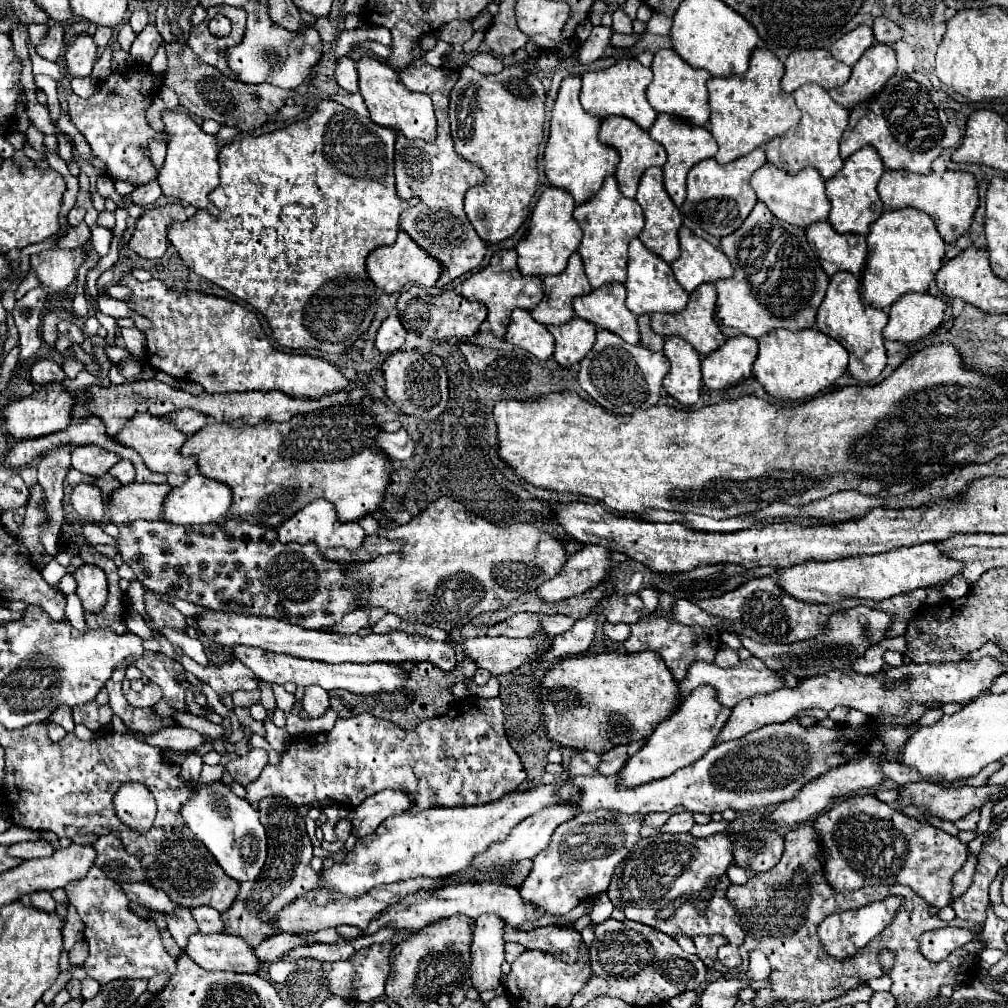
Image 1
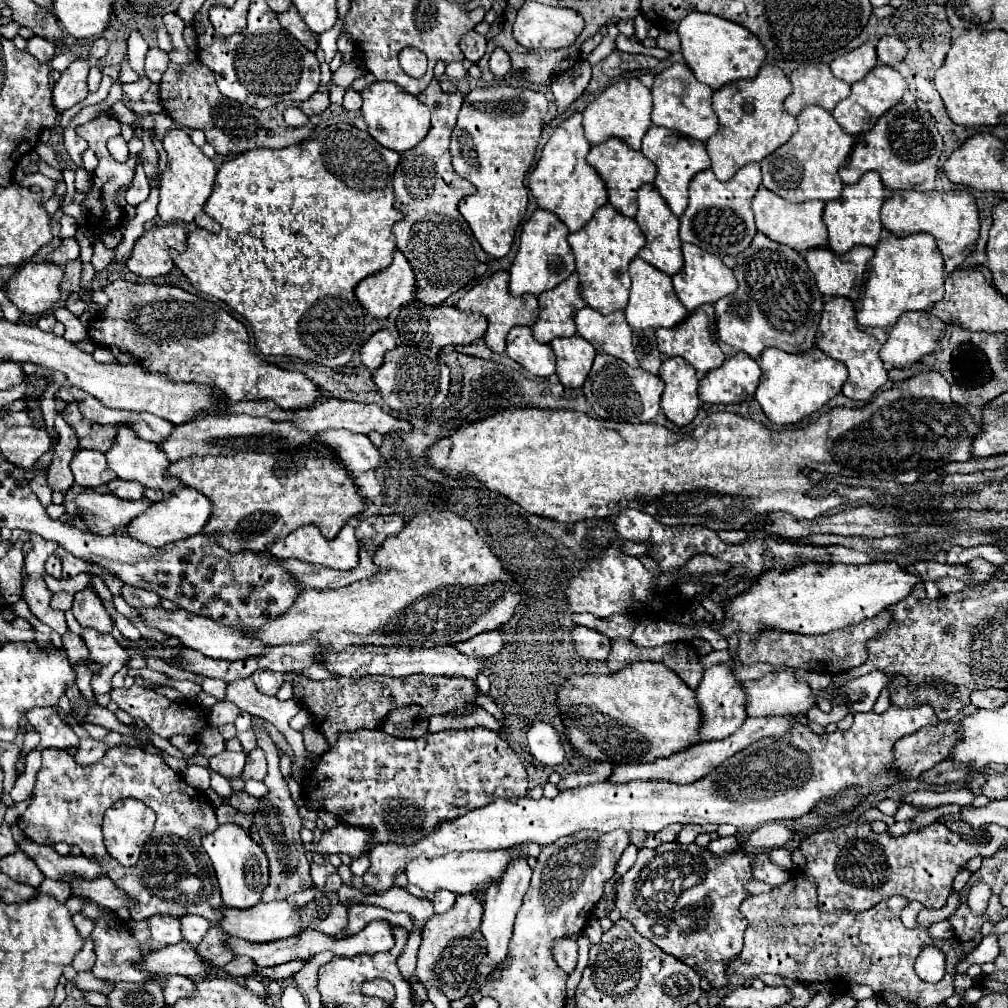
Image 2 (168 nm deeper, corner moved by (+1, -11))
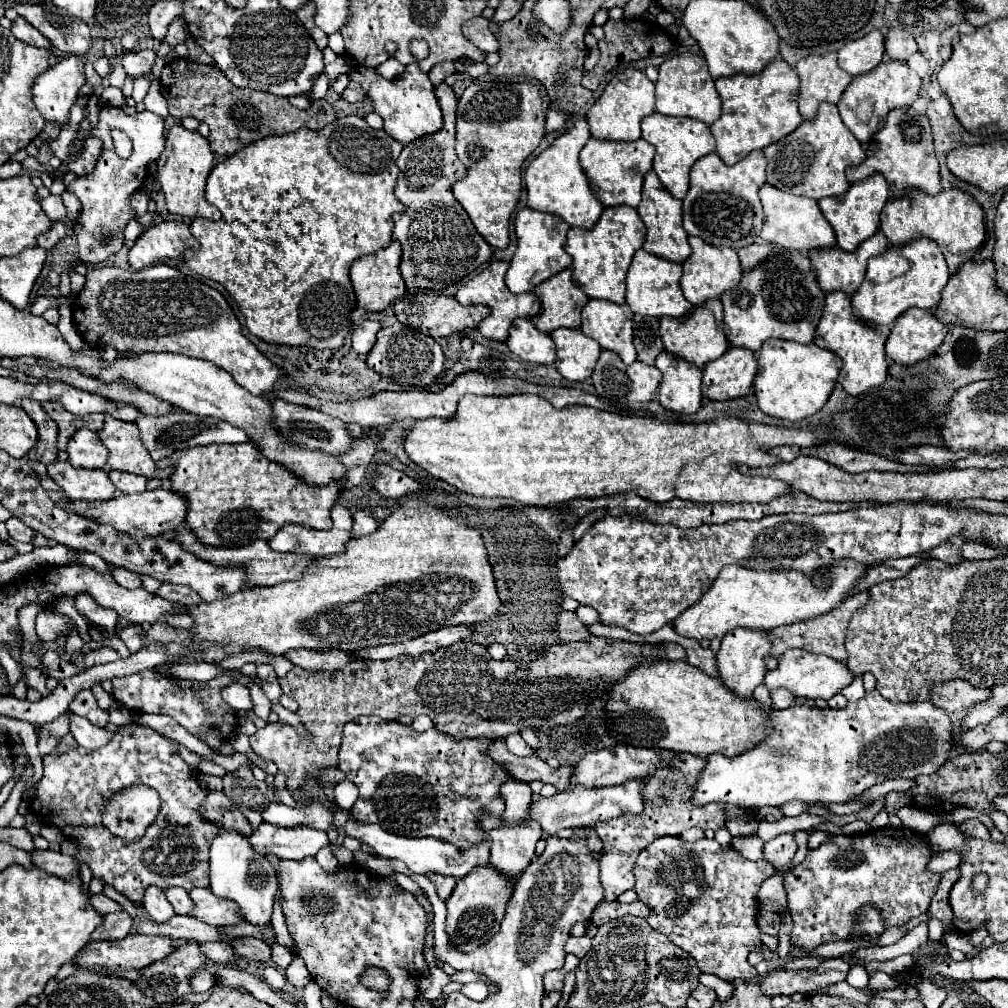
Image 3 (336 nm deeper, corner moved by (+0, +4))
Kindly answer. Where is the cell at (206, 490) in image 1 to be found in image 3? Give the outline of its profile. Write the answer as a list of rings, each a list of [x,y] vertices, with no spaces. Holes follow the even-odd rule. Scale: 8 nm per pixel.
[[[155,489],[155,491],[145,491],[137,495],[115,495],[113,499],[107,501],[71,501],[69,497],[61,497],[55,491],[47,491],[53,503],[69,513],[87,517],[97,523],[111,523],[119,533],[125,533],[129,537],[157,537],[161,533],[167,533],[169,529],[175,529],[177,525],[185,525],[185,513],[187,513],[187,501],[171,491],[165,489]]]

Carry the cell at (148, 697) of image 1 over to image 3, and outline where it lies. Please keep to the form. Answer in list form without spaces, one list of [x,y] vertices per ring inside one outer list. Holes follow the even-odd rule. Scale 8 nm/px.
[[[151,669],[129,675],[129,677],[121,677],[121,679],[113,679],[113,697],[115,701],[119,701],[123,707],[131,709],[131,711],[141,711],[141,713],[161,713],[161,715],[169,715],[173,717],[179,725],[183,725],[191,735],[199,737],[201,741],[205,741],[211,749],[219,751],[225,745],[225,737],[231,737],[235,725],[237,725],[237,715],[235,709],[229,707],[223,697],[221,697],[221,689],[235,683],[237,681],[237,671],[229,669],[223,675],[199,683],[199,681],[185,681],[179,679],[179,683],[173,677],[163,677],[153,673]]]

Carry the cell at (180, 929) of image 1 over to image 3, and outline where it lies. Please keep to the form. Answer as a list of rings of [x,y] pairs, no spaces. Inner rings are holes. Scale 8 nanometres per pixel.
[[[155,885],[147,887],[145,897],[143,897],[143,907],[145,907],[147,913],[151,915],[151,919],[157,921],[157,923],[165,923],[165,921],[169,921],[169,919],[175,915],[175,911],[173,911],[173,907],[169,905],[169,901],[167,901],[163,889],[159,889],[159,887],[155,887]]]

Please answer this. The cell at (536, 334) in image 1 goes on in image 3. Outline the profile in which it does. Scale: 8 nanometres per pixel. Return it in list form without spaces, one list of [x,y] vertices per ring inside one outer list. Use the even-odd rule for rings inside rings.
[[[517,319],[509,329],[507,347],[519,359],[537,363],[537,365],[553,365],[555,363],[555,343],[549,335],[537,331],[531,319]]]

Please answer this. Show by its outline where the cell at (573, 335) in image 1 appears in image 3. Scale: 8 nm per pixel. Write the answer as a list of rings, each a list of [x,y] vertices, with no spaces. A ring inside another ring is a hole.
[[[557,329],[551,333],[557,345],[555,367],[569,381],[585,381],[591,377],[601,347],[579,329]]]

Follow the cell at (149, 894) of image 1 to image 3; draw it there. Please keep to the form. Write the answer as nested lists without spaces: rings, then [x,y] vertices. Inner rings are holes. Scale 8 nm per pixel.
[[[33,849],[33,851],[29,851],[29,855],[31,855],[31,861],[35,867],[39,867],[51,875],[63,877],[63,879],[69,879],[71,875],[75,875],[79,871],[79,863],[73,857],[63,855],[59,851]]]

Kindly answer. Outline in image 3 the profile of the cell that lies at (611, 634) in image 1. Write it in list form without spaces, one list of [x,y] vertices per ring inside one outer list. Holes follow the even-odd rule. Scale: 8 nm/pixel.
[[[561,611],[557,619],[557,633],[561,643],[571,643],[571,641],[583,641],[589,631],[585,625],[575,617],[573,611]]]

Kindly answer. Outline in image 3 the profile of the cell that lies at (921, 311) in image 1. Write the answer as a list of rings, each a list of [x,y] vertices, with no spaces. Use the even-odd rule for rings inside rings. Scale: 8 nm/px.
[[[909,309],[893,323],[887,339],[887,357],[899,365],[915,365],[929,359],[943,343],[949,327],[937,321],[931,311]]]

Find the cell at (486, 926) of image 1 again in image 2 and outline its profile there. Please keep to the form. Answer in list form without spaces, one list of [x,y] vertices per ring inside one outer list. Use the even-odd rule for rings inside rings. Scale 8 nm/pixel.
[[[512,860],[512,864],[508,866],[508,872],[504,874],[504,880],[498,880],[496,884],[492,884],[492,888],[486,890],[486,902],[484,902],[480,932],[486,940],[486,956],[490,958],[490,962],[494,966],[498,966],[508,954],[508,942],[510,942],[510,936],[512,936],[514,918],[516,918],[516,914],[522,906],[524,892],[530,886],[530,876],[532,876],[532,870],[530,870],[526,860]]]

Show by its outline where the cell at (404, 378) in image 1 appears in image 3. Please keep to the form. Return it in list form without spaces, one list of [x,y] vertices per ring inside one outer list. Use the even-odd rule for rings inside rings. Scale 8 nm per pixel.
[[[399,321],[391,327],[383,327],[377,333],[377,341],[367,355],[369,369],[381,373],[383,377],[391,377],[395,383],[403,387],[427,387],[433,379],[437,379],[443,373],[443,363],[445,355],[441,347],[435,343],[435,339],[417,333],[415,329],[409,329]]]

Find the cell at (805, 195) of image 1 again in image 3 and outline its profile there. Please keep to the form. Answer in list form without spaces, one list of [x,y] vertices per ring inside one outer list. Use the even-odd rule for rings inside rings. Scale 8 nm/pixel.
[[[763,185],[759,189],[759,197],[763,203],[765,211],[765,223],[761,229],[761,239],[767,243],[775,243],[783,249],[793,249],[793,251],[811,251],[811,249],[827,249],[827,247],[837,247],[835,233],[831,225],[823,219],[823,213],[817,205],[817,201],[809,197],[797,197],[785,191],[779,191],[771,185]]]

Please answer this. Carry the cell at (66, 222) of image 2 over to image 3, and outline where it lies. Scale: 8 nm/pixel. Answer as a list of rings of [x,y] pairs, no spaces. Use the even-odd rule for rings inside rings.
[[[49,195],[45,199],[39,199],[45,215],[51,219],[51,221],[59,221],[65,217],[65,205],[61,201],[61,197],[55,197],[55,195]]]

